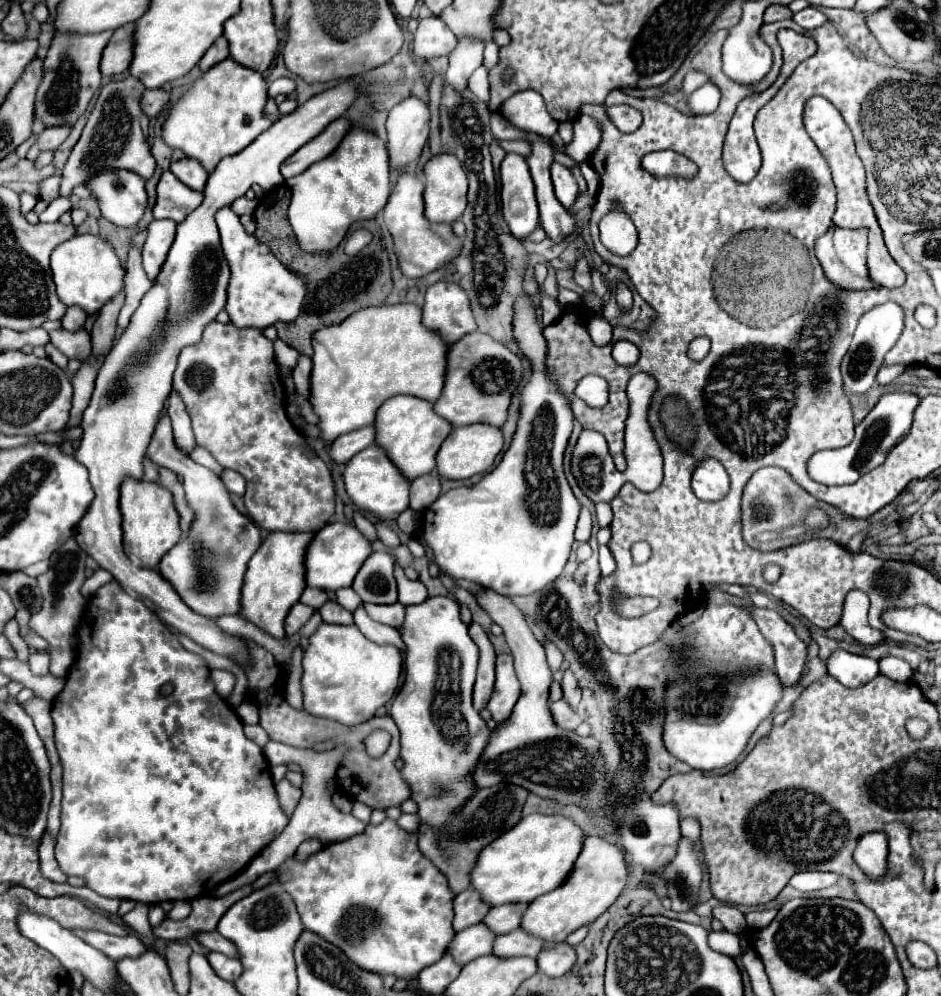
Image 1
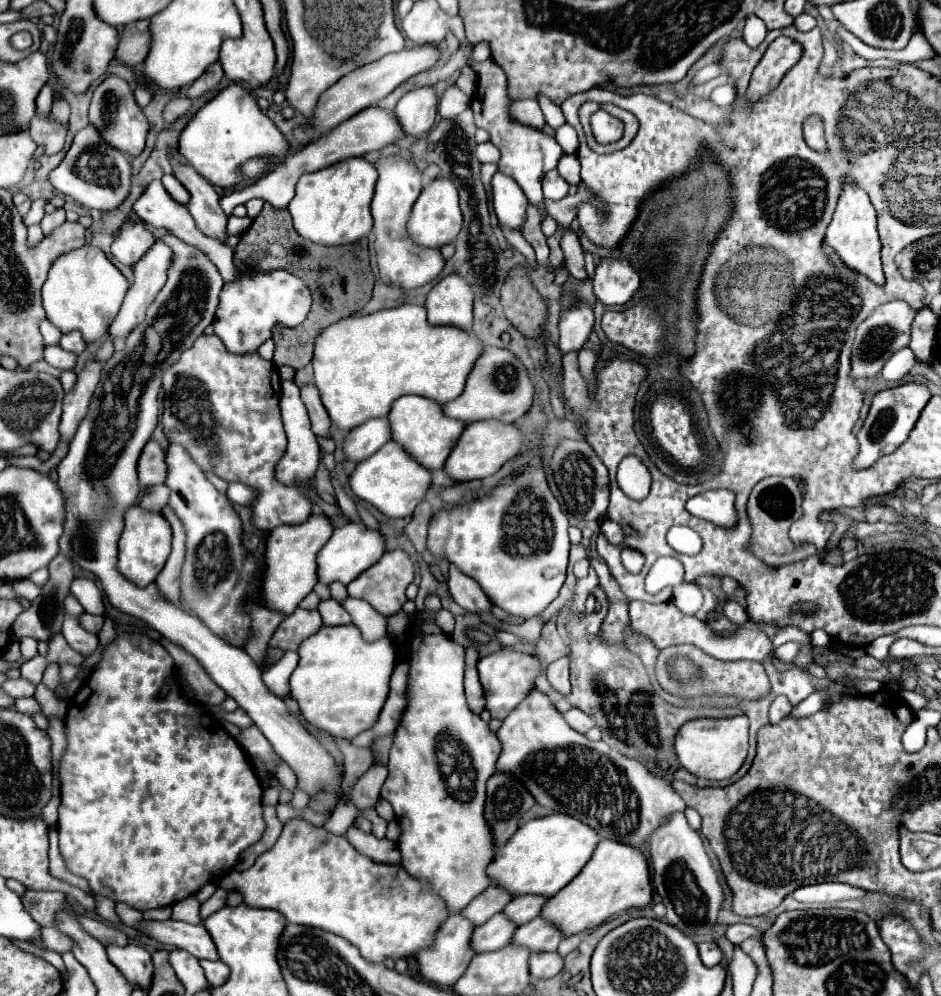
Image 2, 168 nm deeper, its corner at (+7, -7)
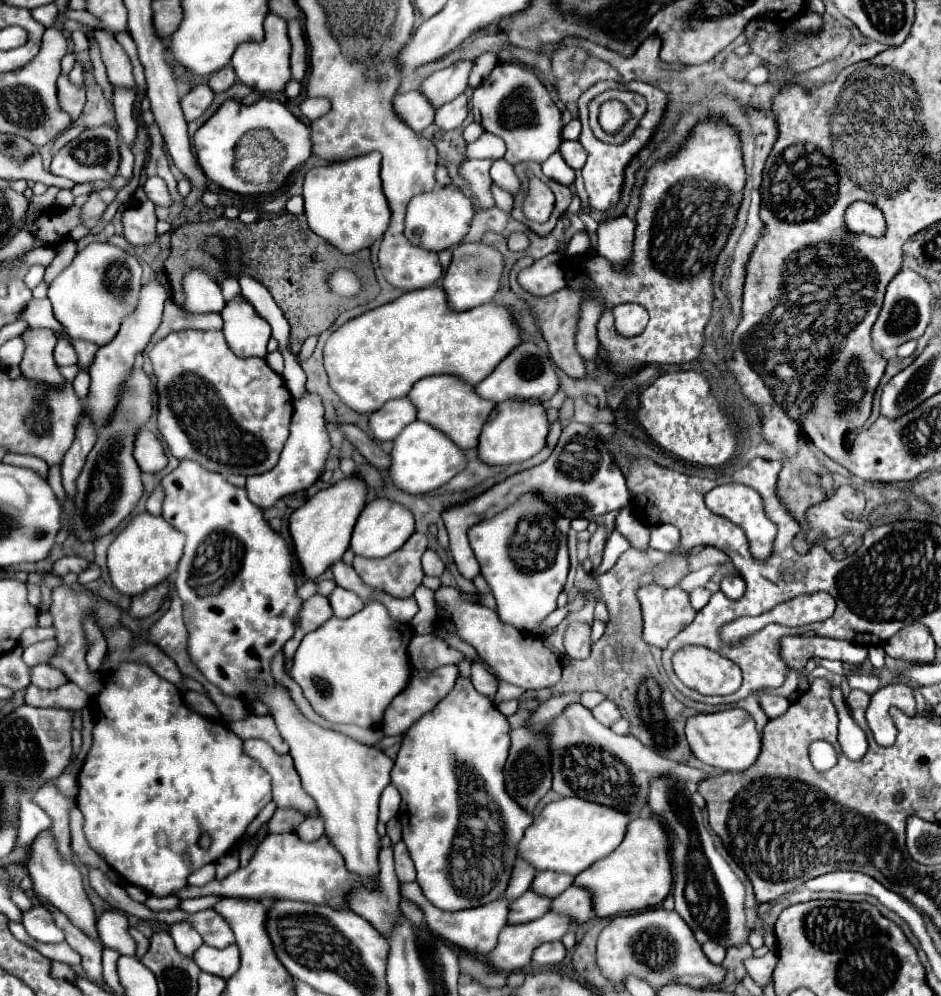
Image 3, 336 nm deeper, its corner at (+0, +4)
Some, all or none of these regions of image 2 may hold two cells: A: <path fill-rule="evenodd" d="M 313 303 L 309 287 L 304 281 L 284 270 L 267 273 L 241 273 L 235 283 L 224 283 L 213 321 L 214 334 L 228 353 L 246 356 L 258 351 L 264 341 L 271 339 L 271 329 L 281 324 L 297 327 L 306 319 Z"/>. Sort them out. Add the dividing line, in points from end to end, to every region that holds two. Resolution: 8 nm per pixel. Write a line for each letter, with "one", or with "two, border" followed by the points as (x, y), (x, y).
A: one

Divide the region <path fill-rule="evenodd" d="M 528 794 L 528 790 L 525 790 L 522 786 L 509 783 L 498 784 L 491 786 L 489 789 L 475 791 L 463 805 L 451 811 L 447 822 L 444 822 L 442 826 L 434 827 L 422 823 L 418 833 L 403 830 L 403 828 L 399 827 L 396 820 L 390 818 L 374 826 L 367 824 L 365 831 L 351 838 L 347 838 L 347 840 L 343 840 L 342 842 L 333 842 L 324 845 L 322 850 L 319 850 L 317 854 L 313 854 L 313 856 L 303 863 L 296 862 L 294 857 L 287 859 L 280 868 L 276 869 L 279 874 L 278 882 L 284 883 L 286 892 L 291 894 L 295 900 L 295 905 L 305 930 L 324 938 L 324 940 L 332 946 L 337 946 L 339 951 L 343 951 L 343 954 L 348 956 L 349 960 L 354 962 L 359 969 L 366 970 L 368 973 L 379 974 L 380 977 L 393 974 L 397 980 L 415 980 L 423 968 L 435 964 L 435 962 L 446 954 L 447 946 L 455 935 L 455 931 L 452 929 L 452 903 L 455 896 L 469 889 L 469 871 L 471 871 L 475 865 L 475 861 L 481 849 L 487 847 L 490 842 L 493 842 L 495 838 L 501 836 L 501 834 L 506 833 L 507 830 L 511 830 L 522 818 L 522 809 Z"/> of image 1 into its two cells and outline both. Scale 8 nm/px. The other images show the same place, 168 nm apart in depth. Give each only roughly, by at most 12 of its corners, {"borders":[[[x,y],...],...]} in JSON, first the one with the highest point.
{"borders":[[[491,786],[447,822],[420,825],[419,851],[452,894],[481,849],[519,822],[528,790]],[[396,820],[276,871],[305,930],[415,980],[455,935]]]}

